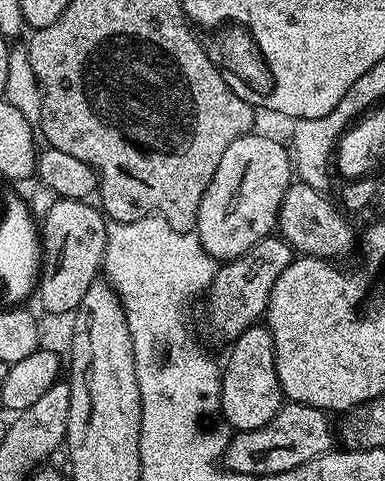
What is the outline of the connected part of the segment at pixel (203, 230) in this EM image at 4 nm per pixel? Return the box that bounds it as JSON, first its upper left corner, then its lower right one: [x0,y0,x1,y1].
[195,132,295,260]

